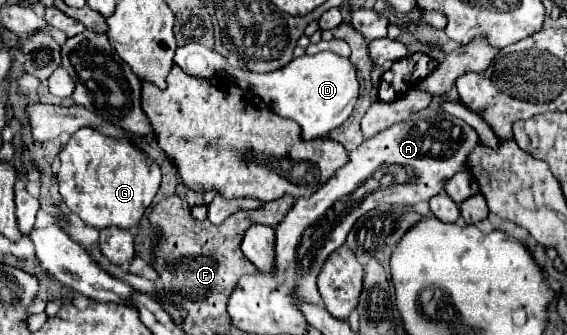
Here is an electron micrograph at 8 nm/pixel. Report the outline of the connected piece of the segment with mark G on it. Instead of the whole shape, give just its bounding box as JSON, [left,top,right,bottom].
[57,127,161,267]

